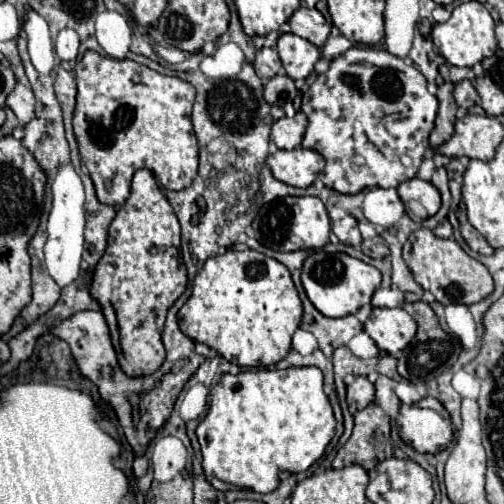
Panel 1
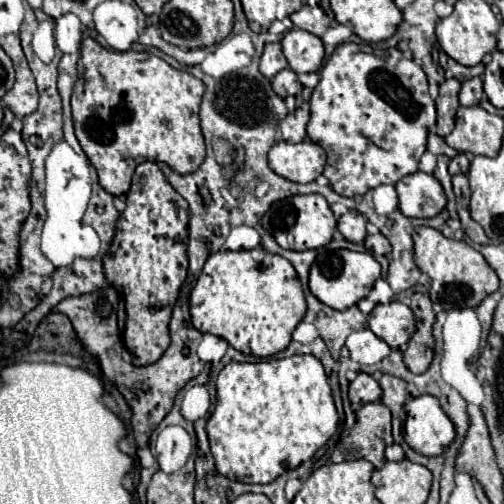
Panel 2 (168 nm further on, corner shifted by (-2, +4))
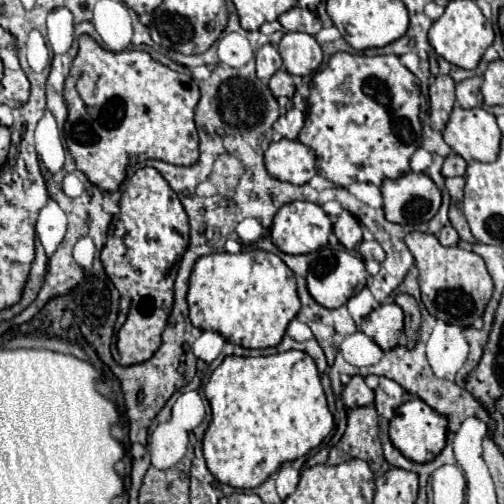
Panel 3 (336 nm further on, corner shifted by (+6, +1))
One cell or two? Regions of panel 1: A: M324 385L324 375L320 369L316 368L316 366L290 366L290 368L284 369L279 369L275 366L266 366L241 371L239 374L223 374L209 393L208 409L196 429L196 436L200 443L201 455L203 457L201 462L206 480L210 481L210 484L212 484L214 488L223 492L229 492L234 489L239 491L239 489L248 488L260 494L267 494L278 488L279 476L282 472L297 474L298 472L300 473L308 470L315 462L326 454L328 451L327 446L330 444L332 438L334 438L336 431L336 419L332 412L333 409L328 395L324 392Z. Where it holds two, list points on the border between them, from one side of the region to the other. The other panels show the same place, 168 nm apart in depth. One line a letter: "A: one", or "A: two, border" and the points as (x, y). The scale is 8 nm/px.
A: one

